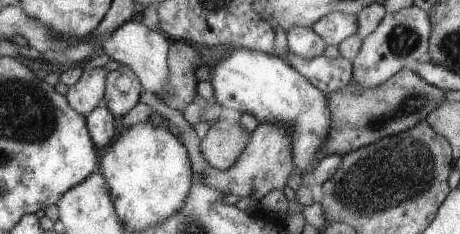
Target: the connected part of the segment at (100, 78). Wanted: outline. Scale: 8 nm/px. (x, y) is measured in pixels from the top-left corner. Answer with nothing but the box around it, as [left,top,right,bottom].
[66,67,107,117]

